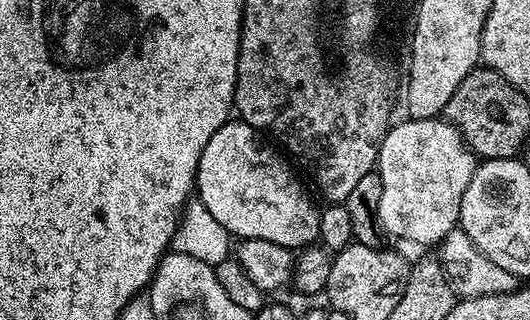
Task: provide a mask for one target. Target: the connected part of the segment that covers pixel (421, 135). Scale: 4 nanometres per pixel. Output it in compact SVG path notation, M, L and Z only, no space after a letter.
M407 118L405 122L398 124L395 122L378 144L376 170L382 186L378 221L387 236L395 235L396 238L407 239L410 243L437 245L448 232L459 226L460 201L464 197L464 189L468 189L468 181L472 181L476 156L466 146L462 135L451 123L446 122L445 118Z

